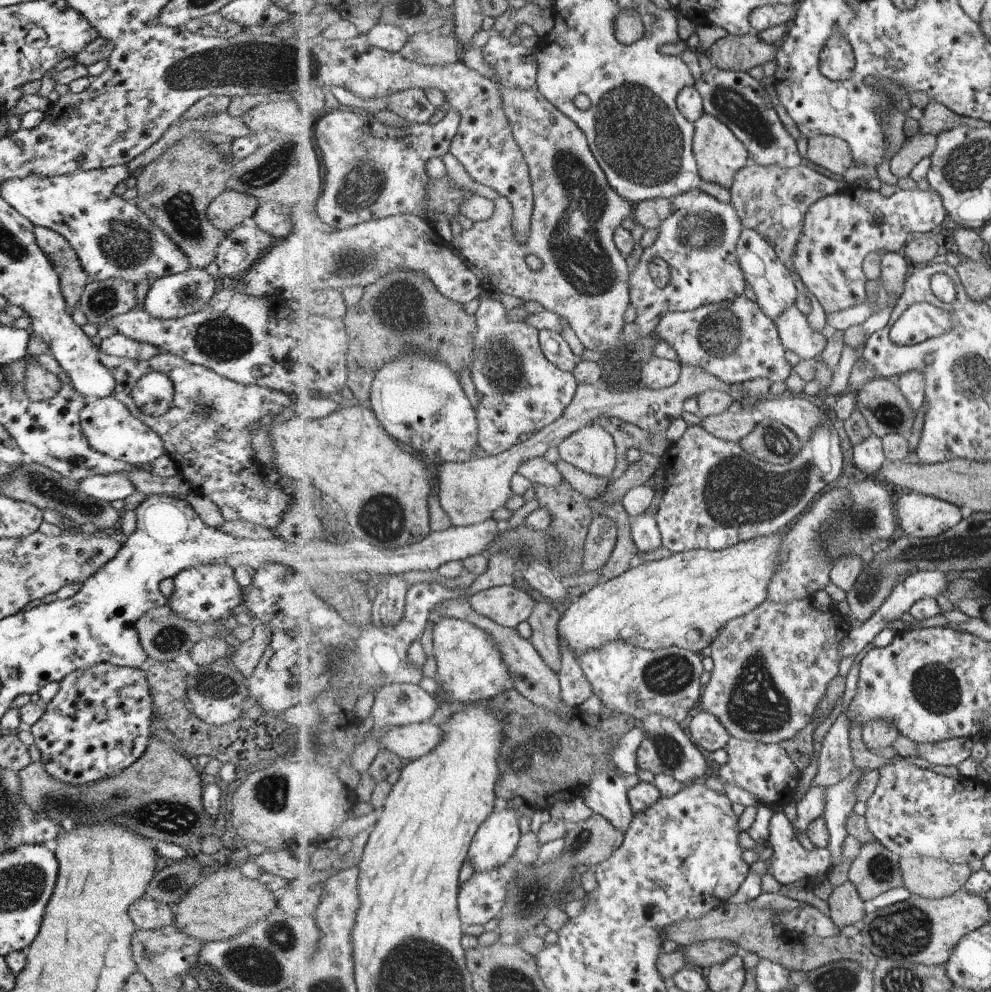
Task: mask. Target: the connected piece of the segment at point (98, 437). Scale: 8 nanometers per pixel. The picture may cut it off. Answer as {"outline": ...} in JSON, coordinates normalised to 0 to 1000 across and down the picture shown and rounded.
{"outline":[[[113,397],[101,402],[88,402],[80,414],[80,425],[82,438],[94,454],[133,470],[152,466],[165,456],[160,440],[136,421]]]}

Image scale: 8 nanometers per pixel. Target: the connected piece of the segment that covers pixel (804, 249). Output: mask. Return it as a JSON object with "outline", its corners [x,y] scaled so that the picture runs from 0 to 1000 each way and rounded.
{"outline":[[[860,186],[846,197],[825,202],[814,213],[809,237],[806,239],[805,248],[799,260],[803,274],[835,316],[871,306],[876,302],[874,284],[877,282],[871,270],[872,262],[885,252],[910,254],[915,246],[915,238],[919,234],[940,236],[948,231],[956,216],[951,198],[941,190],[905,191],[901,197],[895,199],[887,193]]]}

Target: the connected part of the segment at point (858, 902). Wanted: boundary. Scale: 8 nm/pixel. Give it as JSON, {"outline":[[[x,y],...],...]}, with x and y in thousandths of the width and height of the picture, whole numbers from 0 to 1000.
{"outline":[[[858,888],[841,895],[835,907],[838,915],[838,924],[846,935],[851,933],[869,932],[873,923],[873,909],[869,905],[865,894]]]}

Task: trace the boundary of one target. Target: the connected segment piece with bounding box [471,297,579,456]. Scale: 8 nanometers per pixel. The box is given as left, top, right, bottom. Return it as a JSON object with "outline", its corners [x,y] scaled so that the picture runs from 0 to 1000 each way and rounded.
{"outline":[[[487,299],[479,316],[483,322],[484,339],[480,340],[480,360],[475,380],[483,401],[481,416],[484,452],[495,460],[518,452],[528,438],[537,439],[558,427],[575,409],[584,389],[579,376],[569,374],[551,360],[547,354],[545,333],[528,323],[512,323],[511,314],[504,301]]]}

